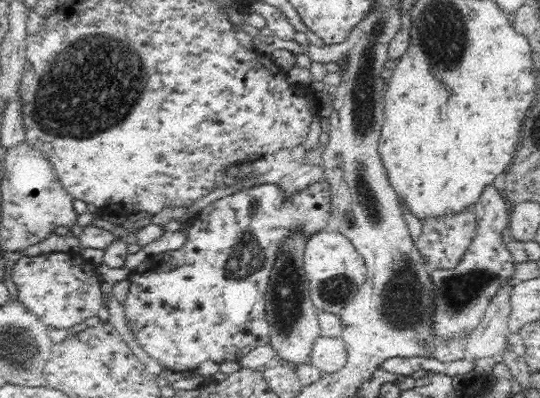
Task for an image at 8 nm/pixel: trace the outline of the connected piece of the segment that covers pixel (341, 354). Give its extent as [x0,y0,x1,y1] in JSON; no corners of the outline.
[310,337,347,374]

